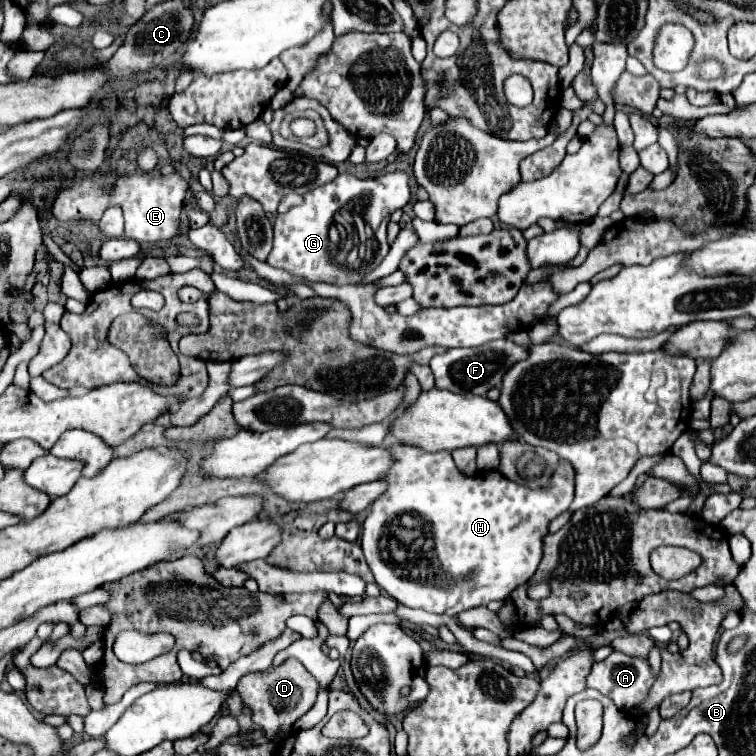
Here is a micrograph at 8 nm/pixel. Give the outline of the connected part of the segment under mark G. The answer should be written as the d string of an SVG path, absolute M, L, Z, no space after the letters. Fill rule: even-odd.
M392 172L382 174L371 179L360 179L352 174L340 174L336 180L314 188L304 196L304 204L290 208L284 214L276 216L274 222L274 248L268 256L268 264L290 272L296 278L302 278L306 282L328 282L334 286L344 284L360 284L366 274L370 274L388 254L388 242L386 242L386 226L390 222L390 214L410 202L412 190L408 184L406 172ZM360 220L368 220L372 232L366 234L366 228L360 228Z

